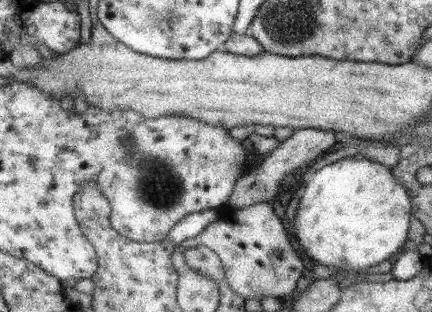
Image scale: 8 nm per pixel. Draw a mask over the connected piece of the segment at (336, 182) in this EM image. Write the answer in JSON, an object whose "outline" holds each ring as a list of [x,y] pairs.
{"outline":[[[346,157],[338,161],[324,161],[327,165],[318,165],[315,171],[312,171],[311,175],[307,179],[307,184],[305,185],[305,191],[301,203],[297,205],[297,213],[295,221],[293,221],[293,226],[295,226],[297,241],[301,244],[301,247],[306,251],[306,253],[314,260],[315,265],[321,263],[321,265],[327,265],[328,267],[333,266],[335,268],[340,268],[344,270],[347,269],[369,269],[373,265],[377,265],[382,261],[387,261],[393,255],[393,253],[398,254],[405,245],[405,241],[409,239],[408,233],[411,225],[412,207],[411,207],[411,196],[409,196],[409,190],[395,180],[395,176],[391,174],[391,169],[383,163],[375,163],[375,161],[370,160],[367,157]]]}

